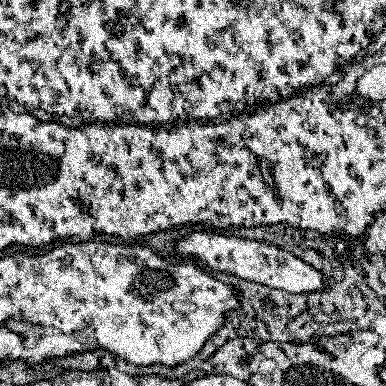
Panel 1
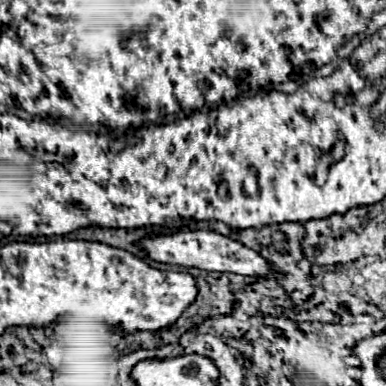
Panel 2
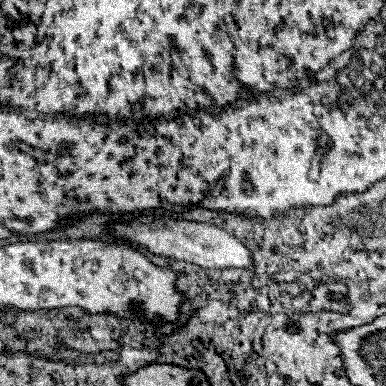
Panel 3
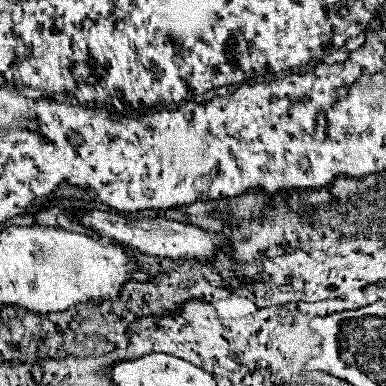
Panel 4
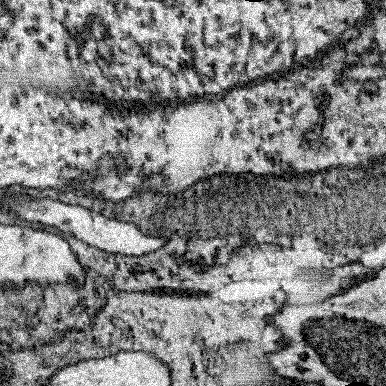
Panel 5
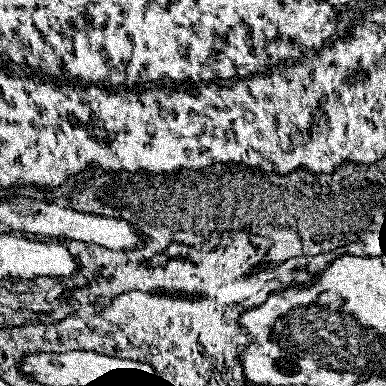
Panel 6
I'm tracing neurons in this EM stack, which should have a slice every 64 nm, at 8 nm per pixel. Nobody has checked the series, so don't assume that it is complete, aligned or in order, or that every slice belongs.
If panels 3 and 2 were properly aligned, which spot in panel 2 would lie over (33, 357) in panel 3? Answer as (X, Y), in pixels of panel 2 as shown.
(38, 361)

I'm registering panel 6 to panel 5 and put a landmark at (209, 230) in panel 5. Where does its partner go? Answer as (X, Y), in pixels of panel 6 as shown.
(212, 225)

